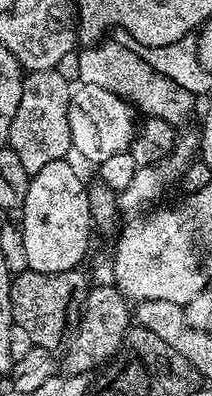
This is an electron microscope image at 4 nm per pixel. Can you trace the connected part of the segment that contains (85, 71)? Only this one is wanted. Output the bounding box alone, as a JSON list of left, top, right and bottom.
[77,38,196,128]

